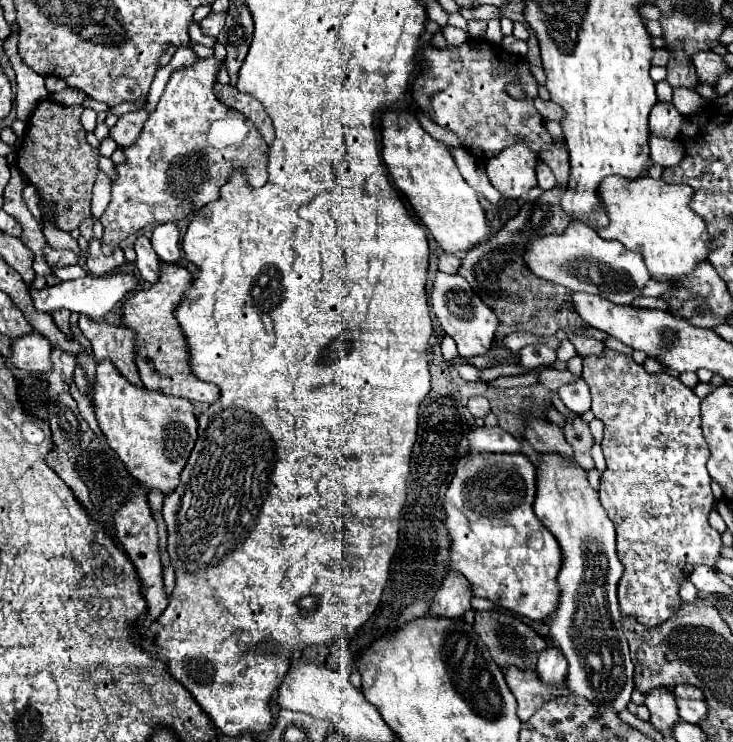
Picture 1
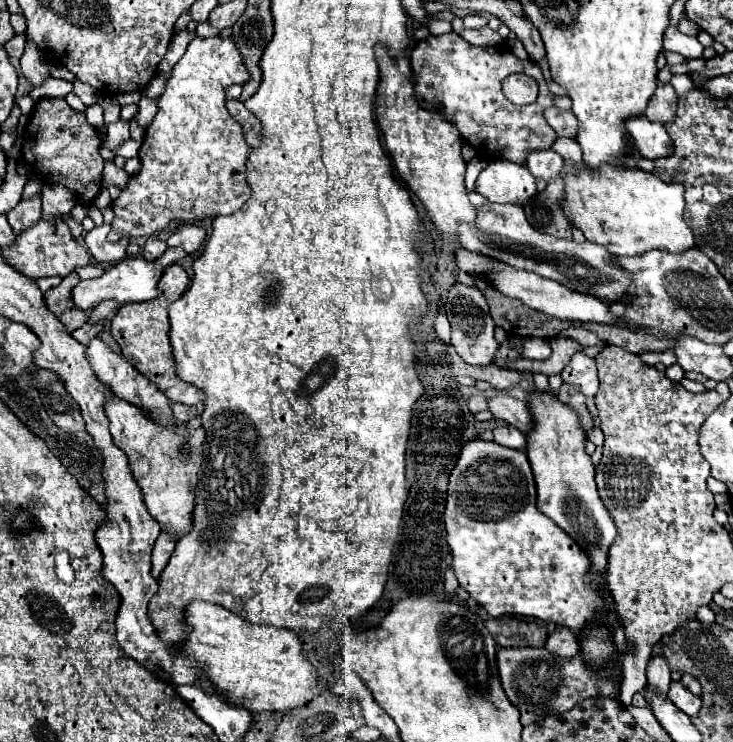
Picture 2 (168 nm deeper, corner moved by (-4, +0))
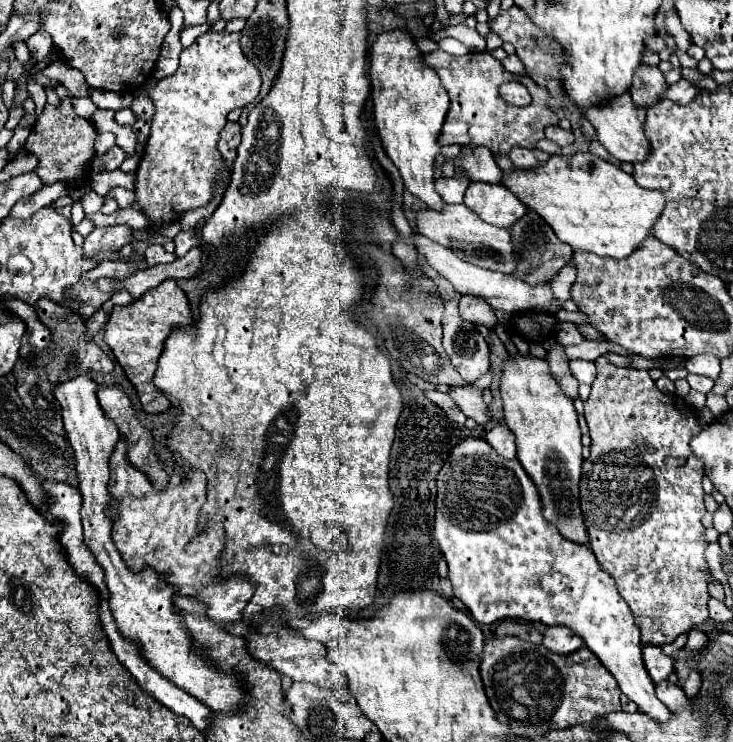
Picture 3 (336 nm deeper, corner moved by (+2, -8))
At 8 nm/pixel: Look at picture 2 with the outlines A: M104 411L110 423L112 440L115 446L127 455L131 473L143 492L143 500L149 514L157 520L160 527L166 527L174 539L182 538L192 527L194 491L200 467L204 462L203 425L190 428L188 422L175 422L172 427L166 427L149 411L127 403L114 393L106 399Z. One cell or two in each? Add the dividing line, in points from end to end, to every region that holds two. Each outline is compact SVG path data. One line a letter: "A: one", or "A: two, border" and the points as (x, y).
A: one

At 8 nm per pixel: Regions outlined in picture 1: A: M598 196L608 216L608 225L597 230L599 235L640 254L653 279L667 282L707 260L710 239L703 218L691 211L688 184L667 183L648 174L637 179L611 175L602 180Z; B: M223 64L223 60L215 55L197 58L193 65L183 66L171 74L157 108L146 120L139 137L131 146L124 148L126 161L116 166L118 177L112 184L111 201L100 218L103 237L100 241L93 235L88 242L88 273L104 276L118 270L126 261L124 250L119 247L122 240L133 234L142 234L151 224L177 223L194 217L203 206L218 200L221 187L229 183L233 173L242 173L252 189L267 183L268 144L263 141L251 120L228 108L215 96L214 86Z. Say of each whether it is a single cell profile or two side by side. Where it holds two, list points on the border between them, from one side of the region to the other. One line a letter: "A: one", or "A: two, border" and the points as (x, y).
A: one
B: two, border (100, 241), (101, 250), (105, 254), (111, 253), (118, 247)

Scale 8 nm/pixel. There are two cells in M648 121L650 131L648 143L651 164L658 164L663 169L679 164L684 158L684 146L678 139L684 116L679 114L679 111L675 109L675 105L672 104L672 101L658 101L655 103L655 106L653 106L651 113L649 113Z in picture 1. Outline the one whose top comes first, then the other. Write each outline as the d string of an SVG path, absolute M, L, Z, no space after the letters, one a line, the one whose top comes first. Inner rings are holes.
M658 101L649 113L650 135L673 140L678 139L684 116L675 109L672 101Z
M650 135L648 143L651 164L658 164L665 169L676 166L684 158L684 146L679 139L668 140Z

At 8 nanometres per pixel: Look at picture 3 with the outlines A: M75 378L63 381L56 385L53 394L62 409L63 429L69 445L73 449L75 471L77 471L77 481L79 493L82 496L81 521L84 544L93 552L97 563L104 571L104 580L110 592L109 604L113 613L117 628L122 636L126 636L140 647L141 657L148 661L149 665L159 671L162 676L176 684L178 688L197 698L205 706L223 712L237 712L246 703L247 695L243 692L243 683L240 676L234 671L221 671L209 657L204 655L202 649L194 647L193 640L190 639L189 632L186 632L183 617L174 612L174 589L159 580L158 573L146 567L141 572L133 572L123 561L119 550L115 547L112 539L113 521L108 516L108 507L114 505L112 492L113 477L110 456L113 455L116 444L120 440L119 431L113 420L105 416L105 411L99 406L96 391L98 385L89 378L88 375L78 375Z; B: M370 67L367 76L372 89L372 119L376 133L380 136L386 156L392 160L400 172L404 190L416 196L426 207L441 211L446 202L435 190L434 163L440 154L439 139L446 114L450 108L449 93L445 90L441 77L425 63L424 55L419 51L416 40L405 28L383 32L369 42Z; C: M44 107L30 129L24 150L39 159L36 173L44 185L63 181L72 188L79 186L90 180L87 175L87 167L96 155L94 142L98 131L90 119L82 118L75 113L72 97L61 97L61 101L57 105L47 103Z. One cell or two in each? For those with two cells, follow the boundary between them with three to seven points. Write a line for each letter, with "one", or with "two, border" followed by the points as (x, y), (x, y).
A: one
B: one
C: one

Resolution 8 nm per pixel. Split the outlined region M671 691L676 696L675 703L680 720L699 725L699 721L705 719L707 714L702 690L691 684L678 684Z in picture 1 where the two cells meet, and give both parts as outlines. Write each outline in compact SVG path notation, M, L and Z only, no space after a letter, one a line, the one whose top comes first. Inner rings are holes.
M678 684L672 688L672 693L677 698L704 701L703 692L701 689L691 684Z
M675 697L675 703L680 720L699 725L699 721L705 719L705 715L707 714L707 704L705 701Z

